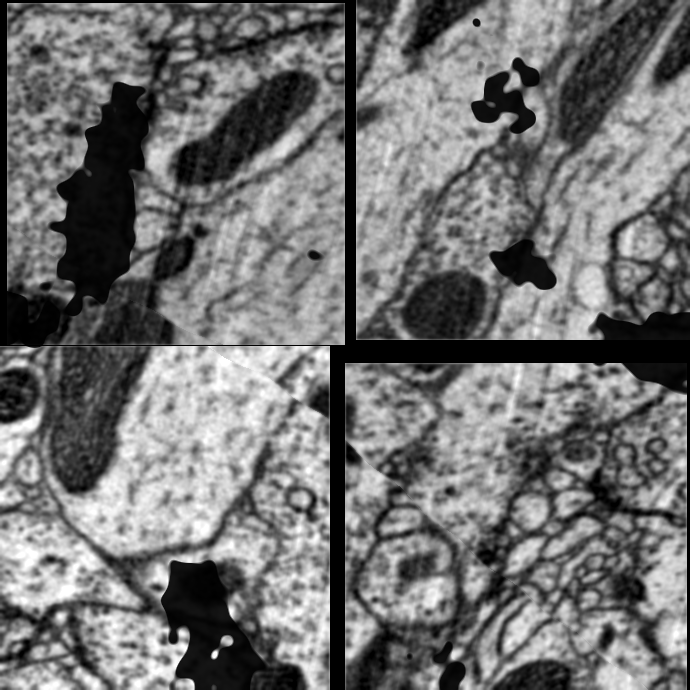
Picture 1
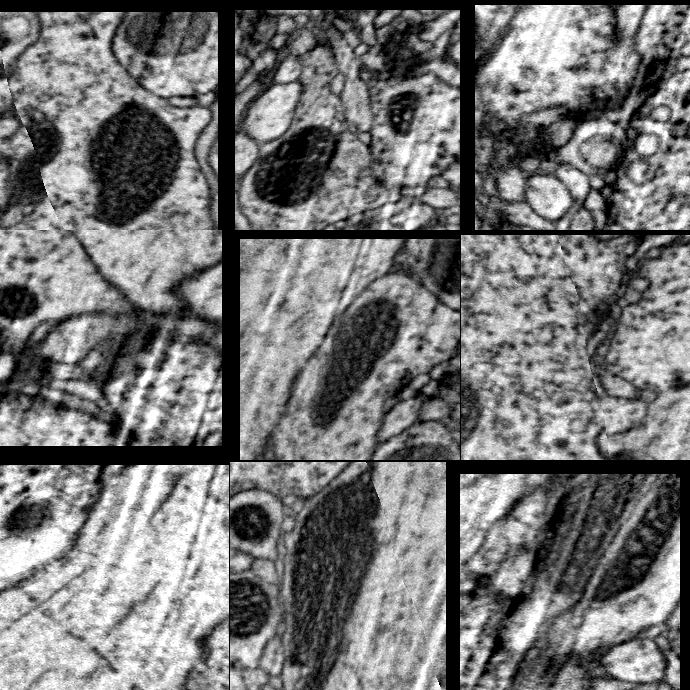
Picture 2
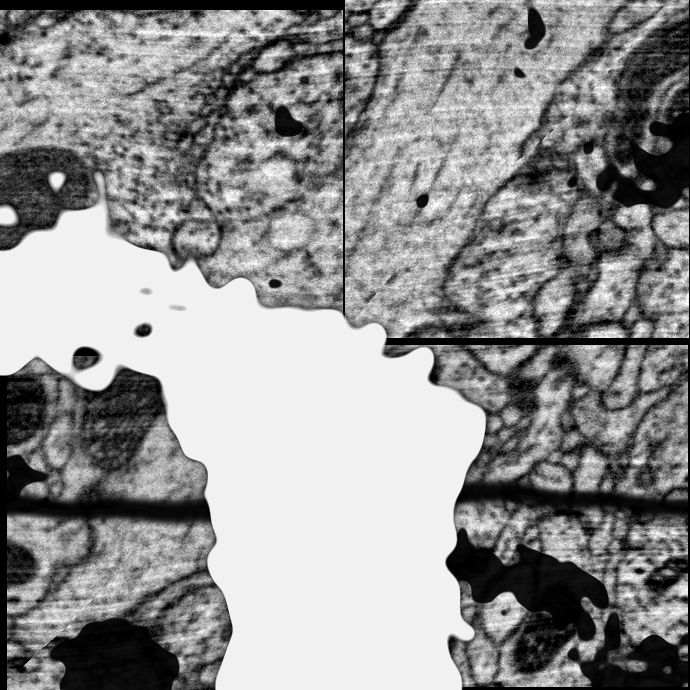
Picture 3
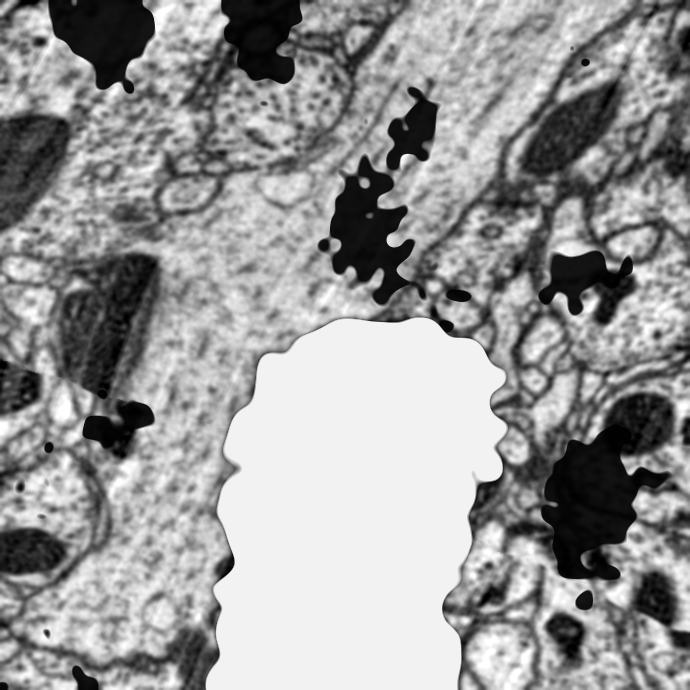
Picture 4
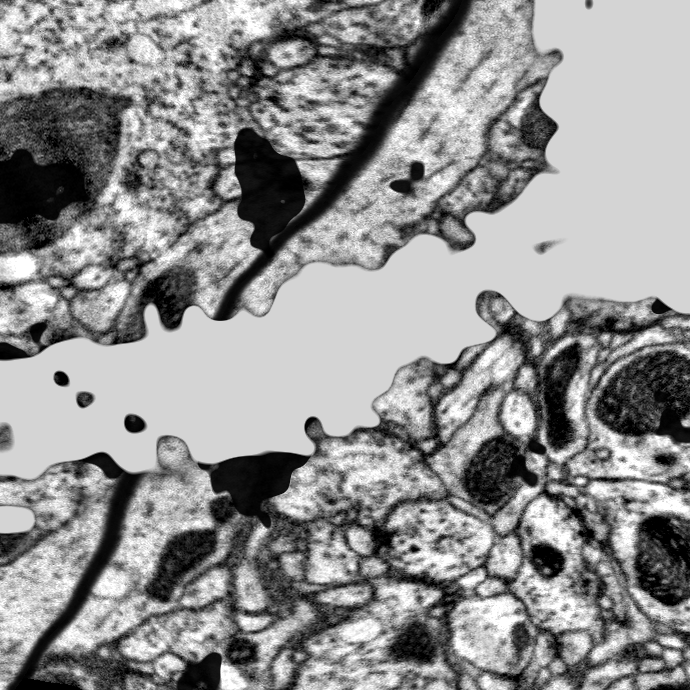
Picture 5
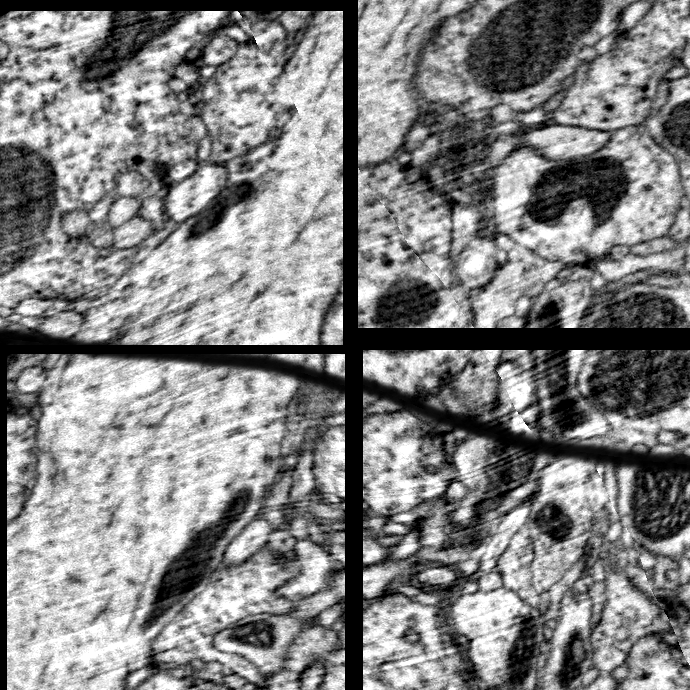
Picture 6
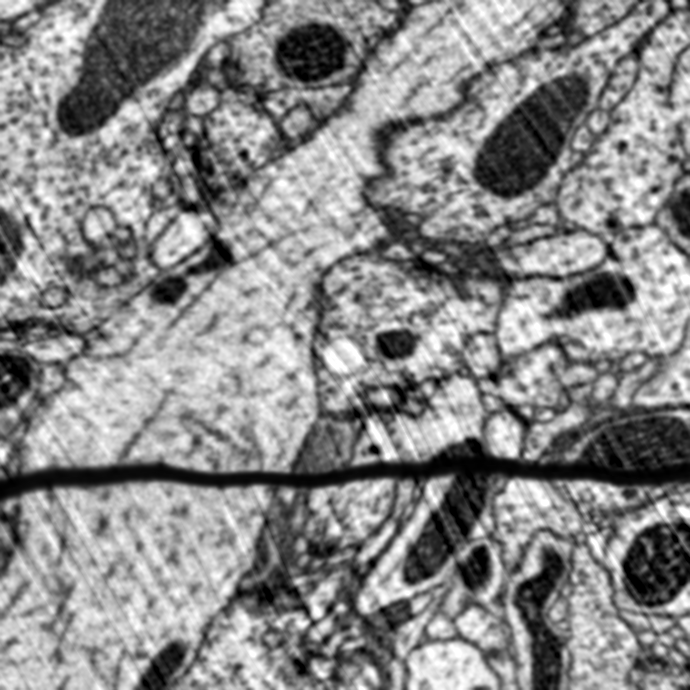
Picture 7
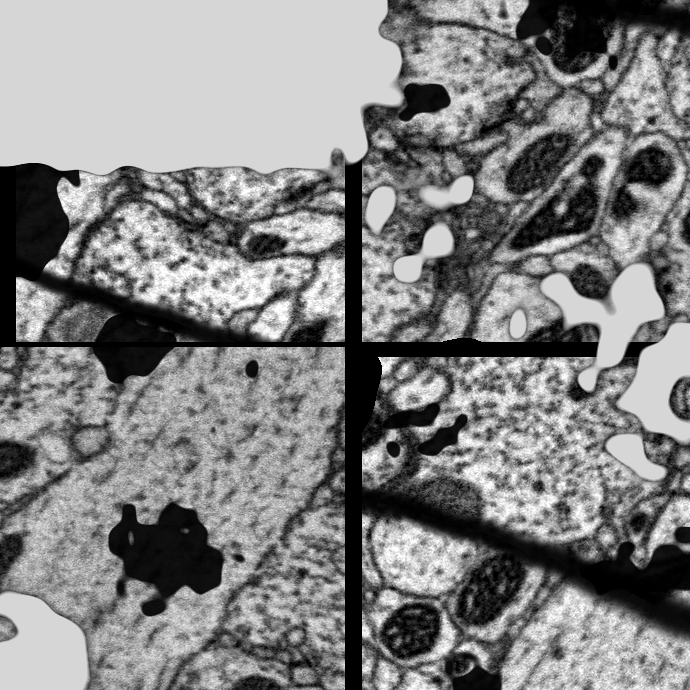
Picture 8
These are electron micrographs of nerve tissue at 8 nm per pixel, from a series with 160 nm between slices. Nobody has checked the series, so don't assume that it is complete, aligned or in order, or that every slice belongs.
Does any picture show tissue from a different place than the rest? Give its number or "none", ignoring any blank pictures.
none

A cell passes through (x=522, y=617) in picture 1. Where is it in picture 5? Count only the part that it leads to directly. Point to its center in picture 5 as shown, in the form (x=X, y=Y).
(x=494, y=631)

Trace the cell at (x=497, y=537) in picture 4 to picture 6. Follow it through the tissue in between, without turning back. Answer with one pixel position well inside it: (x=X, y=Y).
(x=516, y=564)

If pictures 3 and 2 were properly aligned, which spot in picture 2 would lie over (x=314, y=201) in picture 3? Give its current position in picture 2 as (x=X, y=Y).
(x=52, y=569)

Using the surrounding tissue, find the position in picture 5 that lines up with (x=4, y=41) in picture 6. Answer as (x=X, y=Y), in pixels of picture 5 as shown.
(x=71, y=1)

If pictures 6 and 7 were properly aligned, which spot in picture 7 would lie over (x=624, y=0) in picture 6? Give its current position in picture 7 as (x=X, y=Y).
(x=611, y=80)

